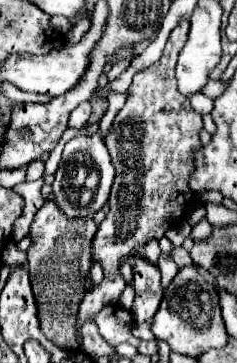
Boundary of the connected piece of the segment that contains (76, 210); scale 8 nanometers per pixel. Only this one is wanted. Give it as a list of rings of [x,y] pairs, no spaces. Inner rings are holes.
[[[95,133],[91,137],[75,137],[75,139],[71,139],[65,145],[65,149],[63,149],[63,159],[59,163],[59,169],[57,169],[57,175],[55,175],[55,183],[53,183],[53,197],[55,197],[55,203],[57,203],[59,211],[63,215],[67,215],[67,217],[93,217],[107,203],[109,191],[111,191],[111,185],[113,185],[113,177],[115,177],[115,169],[111,165],[111,159],[109,159],[109,153],[107,153],[107,147],[105,147],[101,135]],[[89,165],[99,171],[99,185],[97,185],[97,191],[93,193],[91,203],[87,207],[81,207],[77,201],[71,201],[69,195],[75,193],[75,189],[71,185],[73,185],[73,177],[77,175],[77,169],[79,167],[89,167]]]

